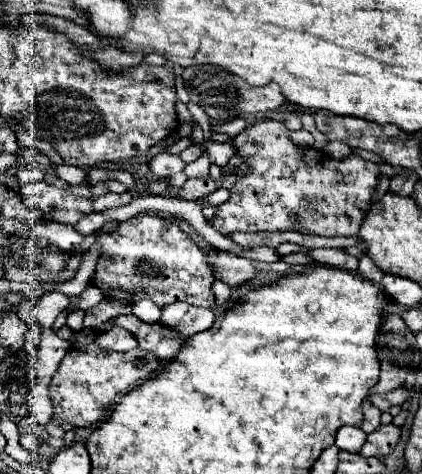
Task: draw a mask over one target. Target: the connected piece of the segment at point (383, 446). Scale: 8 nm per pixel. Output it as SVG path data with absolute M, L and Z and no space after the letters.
M382 424L374 432L368 434L364 446L360 448L360 454L384 458L386 454L394 450L398 440L400 440L400 428L396 424Z

